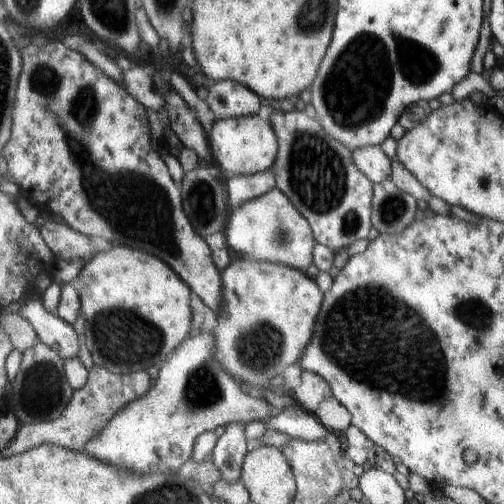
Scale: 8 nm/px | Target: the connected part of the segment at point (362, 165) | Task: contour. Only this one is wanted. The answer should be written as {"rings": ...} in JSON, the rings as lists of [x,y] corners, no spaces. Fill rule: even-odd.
{"rings":[[[370,145],[351,151],[358,170],[373,183],[382,182],[391,176],[391,159],[380,145]]]}

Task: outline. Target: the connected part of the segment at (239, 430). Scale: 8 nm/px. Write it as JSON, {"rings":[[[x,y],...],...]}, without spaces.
{"rings":[[[242,423],[226,425],[225,432],[217,438],[212,464],[219,472],[219,481],[232,484],[240,481],[244,455],[248,452]]]}

